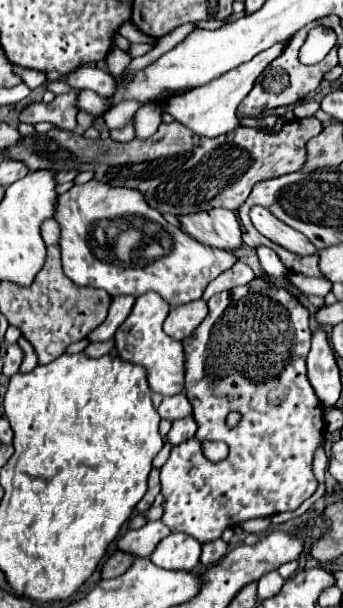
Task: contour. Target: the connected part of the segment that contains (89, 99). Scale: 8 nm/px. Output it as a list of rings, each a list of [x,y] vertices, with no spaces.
[[[82,90],[82,92],[78,94],[78,108],[80,108],[80,110],[86,110],[86,112],[90,112],[90,114],[94,114],[94,116],[102,116],[108,106],[106,106],[106,100],[100,98],[96,92],[92,92],[92,90]]]

